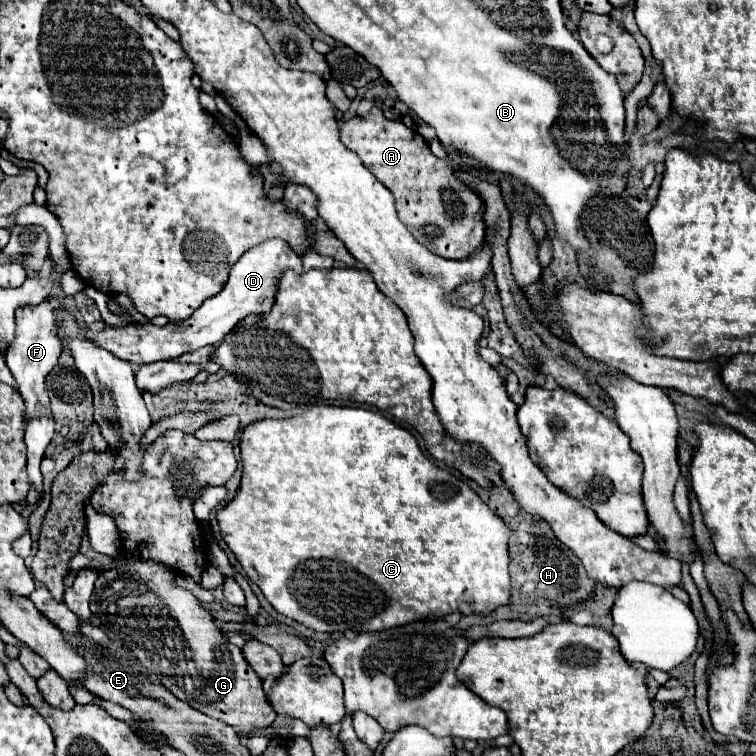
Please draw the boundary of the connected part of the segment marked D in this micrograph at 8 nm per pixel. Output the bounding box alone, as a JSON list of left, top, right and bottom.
[93,239,303,365]

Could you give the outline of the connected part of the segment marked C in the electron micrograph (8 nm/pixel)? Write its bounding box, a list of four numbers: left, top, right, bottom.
[217,405,511,633]

